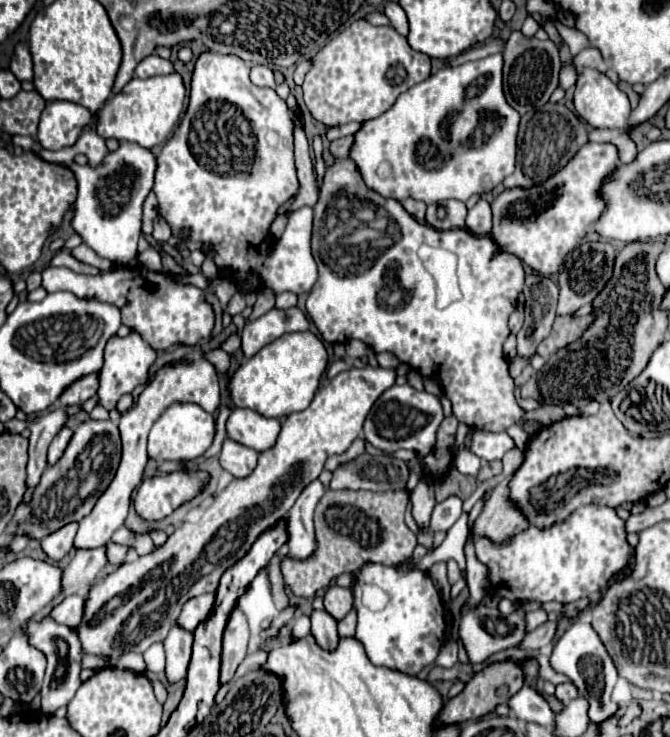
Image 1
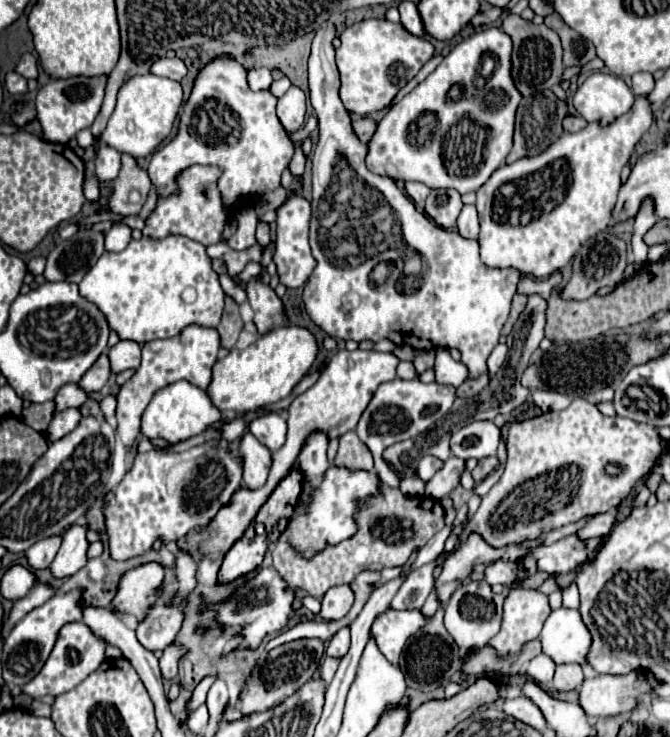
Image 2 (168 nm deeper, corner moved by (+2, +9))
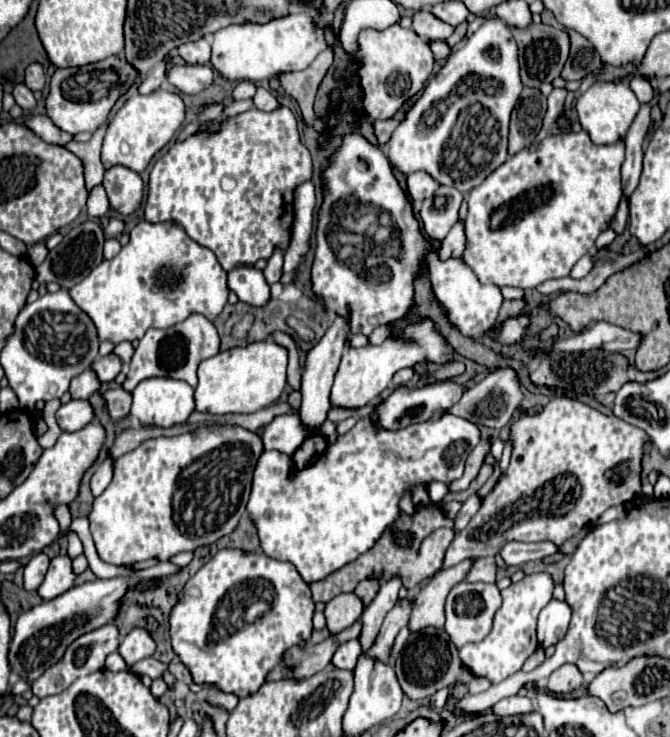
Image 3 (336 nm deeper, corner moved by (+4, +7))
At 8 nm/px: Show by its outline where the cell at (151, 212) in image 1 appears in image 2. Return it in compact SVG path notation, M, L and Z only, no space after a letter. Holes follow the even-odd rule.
M123 153L119 175L115 177L115 181L107 181L105 187L113 187L109 209L113 209L113 213L117 215L127 217L139 215L149 197L151 181L147 171L137 165L135 157L127 157L127 153Z

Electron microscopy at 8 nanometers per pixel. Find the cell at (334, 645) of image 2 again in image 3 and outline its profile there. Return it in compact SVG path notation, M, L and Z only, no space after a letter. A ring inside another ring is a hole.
M353 639L353 641L347 641L343 643L337 653L333 655L333 665L339 667L339 669L353 669L357 659L361 655L361 645L359 645L359 639Z

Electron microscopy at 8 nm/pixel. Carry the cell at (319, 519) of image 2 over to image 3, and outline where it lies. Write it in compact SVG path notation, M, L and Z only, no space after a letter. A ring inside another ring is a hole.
M439 411L425 423L413 423L397 431L377 427L373 417L359 419L353 429L327 447L321 459L305 469L295 469L289 455L263 451L247 503L261 549L273 559L291 561L305 583L325 579L373 547L401 517L399 499L411 493L415 485L459 479L465 459L479 439L481 433L475 423Z

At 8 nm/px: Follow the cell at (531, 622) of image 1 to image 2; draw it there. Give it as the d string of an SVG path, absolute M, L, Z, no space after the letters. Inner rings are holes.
M513 589L505 599L501 631L489 641L501 655L521 649L529 639L539 637L545 619L551 615L547 595L535 589Z

